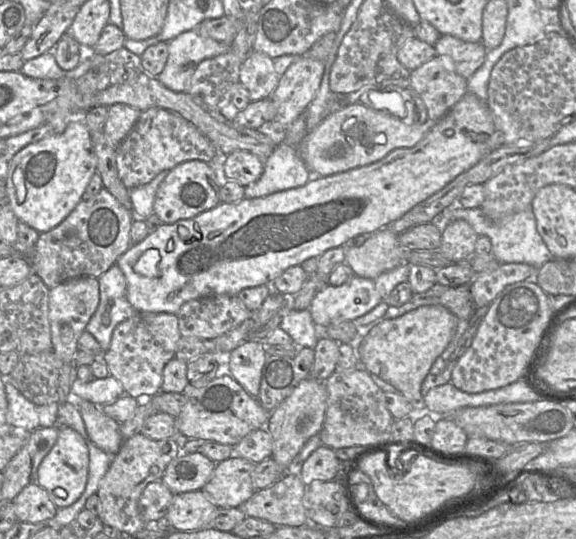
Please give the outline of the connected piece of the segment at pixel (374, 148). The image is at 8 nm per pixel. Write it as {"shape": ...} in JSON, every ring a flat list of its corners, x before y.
{"shape":[[355,102,349,105,339,106,314,130,308,132,299,146,299,153,304,163,314,176,331,176,378,162,395,149,414,147,424,138,430,125,430,122,425,124,408,125,402,120,383,111]]}

